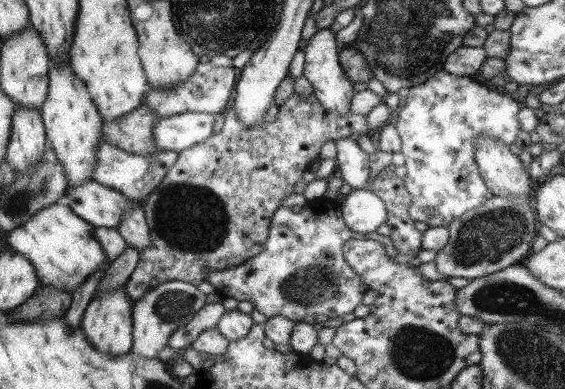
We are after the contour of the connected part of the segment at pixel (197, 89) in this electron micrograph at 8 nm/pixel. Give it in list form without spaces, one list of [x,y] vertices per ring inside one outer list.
[[[211,62],[200,63],[195,73],[182,81],[176,89],[152,89],[147,92],[144,103],[153,110],[158,119],[171,117],[183,112],[201,112],[224,114],[227,110],[225,105],[230,103],[231,93],[235,89],[235,67],[215,66]]]

